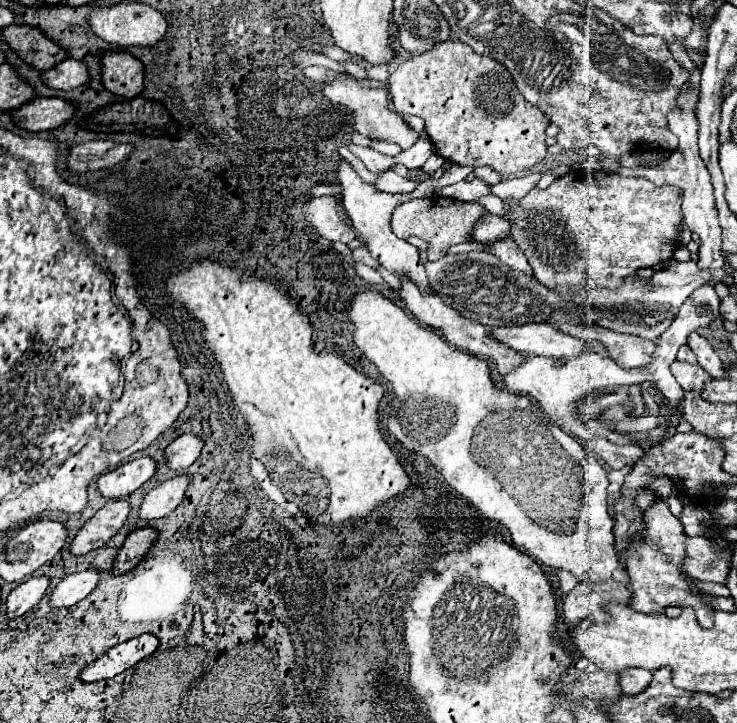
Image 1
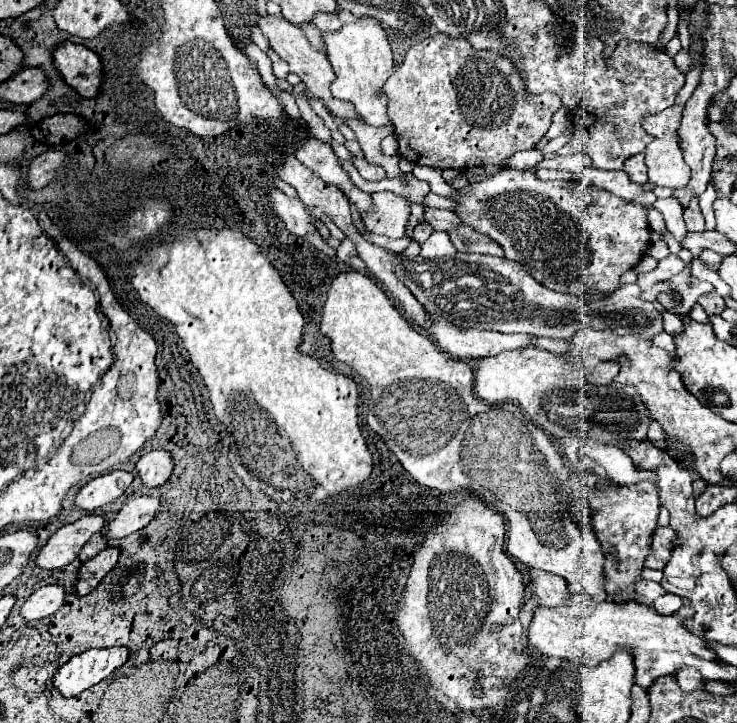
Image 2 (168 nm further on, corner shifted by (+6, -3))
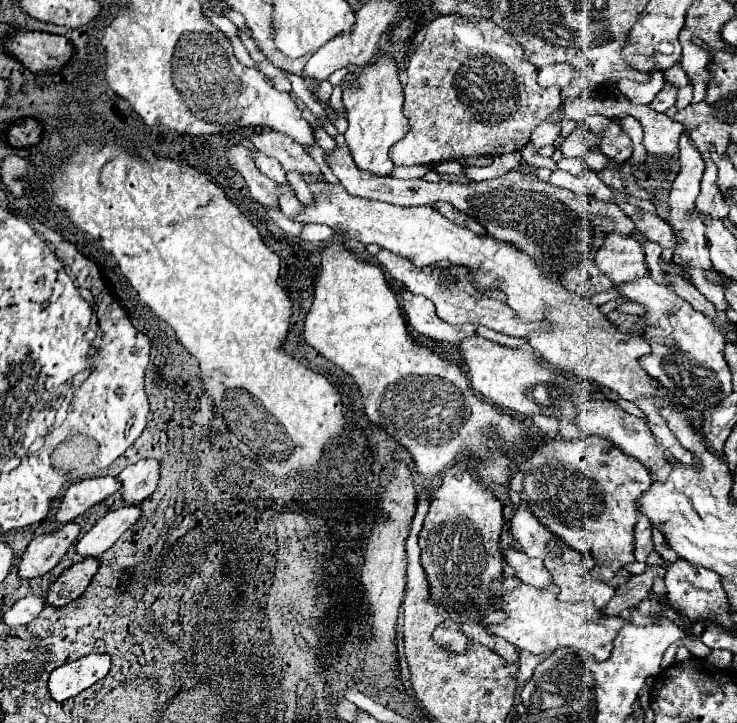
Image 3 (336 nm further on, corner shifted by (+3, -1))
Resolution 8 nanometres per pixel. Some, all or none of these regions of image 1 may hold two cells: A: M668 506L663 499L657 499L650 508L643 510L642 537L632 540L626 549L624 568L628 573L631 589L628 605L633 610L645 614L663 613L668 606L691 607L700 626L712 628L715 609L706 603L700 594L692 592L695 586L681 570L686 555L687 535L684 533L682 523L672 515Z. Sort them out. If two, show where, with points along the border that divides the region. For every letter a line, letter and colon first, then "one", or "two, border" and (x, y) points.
A: one

